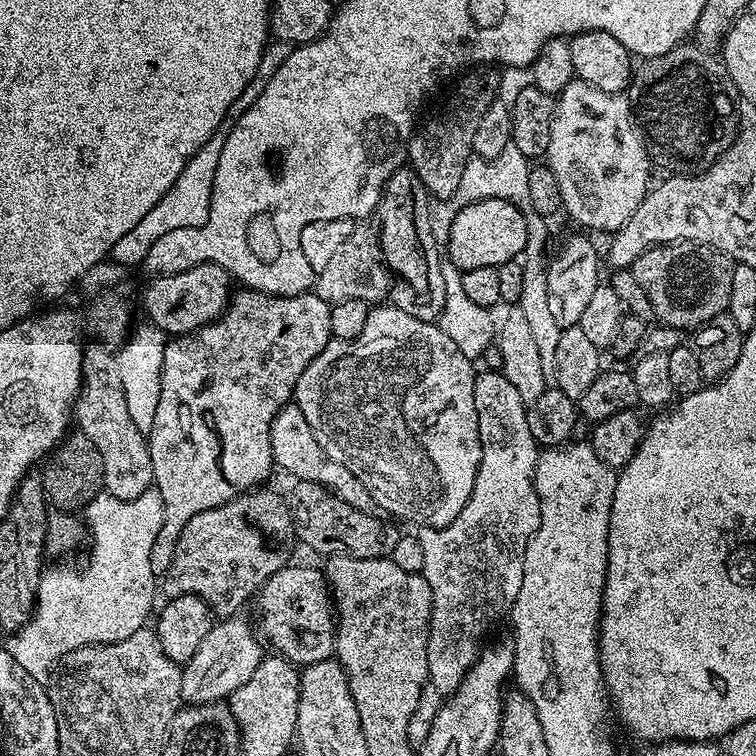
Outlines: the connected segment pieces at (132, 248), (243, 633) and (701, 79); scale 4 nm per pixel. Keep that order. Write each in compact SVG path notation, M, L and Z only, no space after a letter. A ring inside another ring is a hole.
M223 131L215 132L188 159L182 174L178 174L174 186L170 186L170 190L166 190L166 194L154 206L154 210L150 210L150 214L146 214L146 218L142 218L142 222L138 222L138 226L134 226L134 230L130 230L130 234L125 234L122 238L118 238L118 242L114 242L110 253L111 259L115 260L117 264L125 266L143 265L150 246L154 246L154 242L158 238L162 238L162 234L170 234L170 230L201 228L208 221L210 218L210 194L214 190L214 170L218 170L218 158L222 155L224 138Z
M224 618L213 623L210 634L202 638L202 646L190 662L182 668L182 694L181 701L185 705L190 704L215 704L227 701L242 682L258 670L258 666L264 660L266 649L260 645L261 637L241 618Z
M685 42L678 45L677 48L672 48L666 54L647 57L641 63L644 65L641 68L639 65L633 71L632 82L626 89L626 95L632 101L632 110L639 127L643 129L647 139L653 145L656 143L660 147L657 152L655 149L655 159L657 161L660 159L662 163L668 164L667 171L672 174L697 176L699 172L705 172L736 141L738 135L737 90L724 68L723 59L719 55L711 56L708 52L711 51L705 50L695 43Z

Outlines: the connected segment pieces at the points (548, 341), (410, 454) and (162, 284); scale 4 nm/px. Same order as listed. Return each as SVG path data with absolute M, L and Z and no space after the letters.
M512 143L498 154L498 158L490 160L490 166L484 166L484 172L476 176L476 190L483 199L498 198L518 206L518 210L524 213L526 218L526 246L522 253L522 263L524 265L524 277L522 278L522 298L518 307L527 319L531 327L532 337L538 346L538 355L542 361L541 381L555 381L558 374L558 338L561 329L558 321L550 314L550 305L546 302L546 278L548 270L545 257L540 257L540 247L544 244L544 239L548 236L549 221L532 211L530 206L530 160L529 157L518 150L518 146Z
M376 306L369 311L366 318L366 327L362 329L362 334L353 340L337 340L335 338L328 341L328 345L302 370L302 378L298 378L296 383L296 394L294 403L300 407L310 430L314 430L314 438L318 438L318 446L326 450L334 462L342 462L358 482L372 495L372 500L385 513L389 512L392 516L401 516L404 520L413 520L416 526L426 528L441 528L446 526L458 516L462 506L458 504L458 492L446 492L452 488L446 488L448 484L458 482L458 462L462 460L460 454L464 452L464 442L458 440L456 436L464 436L466 428L468 434L472 436L472 412L474 411L474 382L478 375L477 369L472 369L473 361L468 359L465 354L454 344L453 339L445 334L440 328L439 323L431 320L421 320L415 311L407 312L404 308L384 308L388 306Z
M199 264L172 276L156 274L144 288L144 312L149 321L169 337L185 336L197 328L205 328L222 315L230 303L230 277L217 264Z

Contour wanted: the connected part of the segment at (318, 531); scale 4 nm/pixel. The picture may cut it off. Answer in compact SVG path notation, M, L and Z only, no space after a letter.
M296 480L293 483L292 493L287 493L286 503L292 515L292 527L297 541L300 540L312 552L321 552L324 558L330 556L353 556L354 558L384 558L398 546L402 532L392 524L383 524L380 516L362 514L354 510L342 498L338 498L335 492L329 492L320 484L315 484L309 480Z

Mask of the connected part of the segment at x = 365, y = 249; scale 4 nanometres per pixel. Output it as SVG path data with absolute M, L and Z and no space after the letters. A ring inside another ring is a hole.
M323 220L308 224L302 230L302 254L310 262L314 270L314 291L326 301L349 300L358 298L364 300L370 306L379 305L388 296L388 287L391 286L393 277L390 275L388 265L384 262L384 256L380 253L380 241L377 233L372 232L368 222L364 220Z

